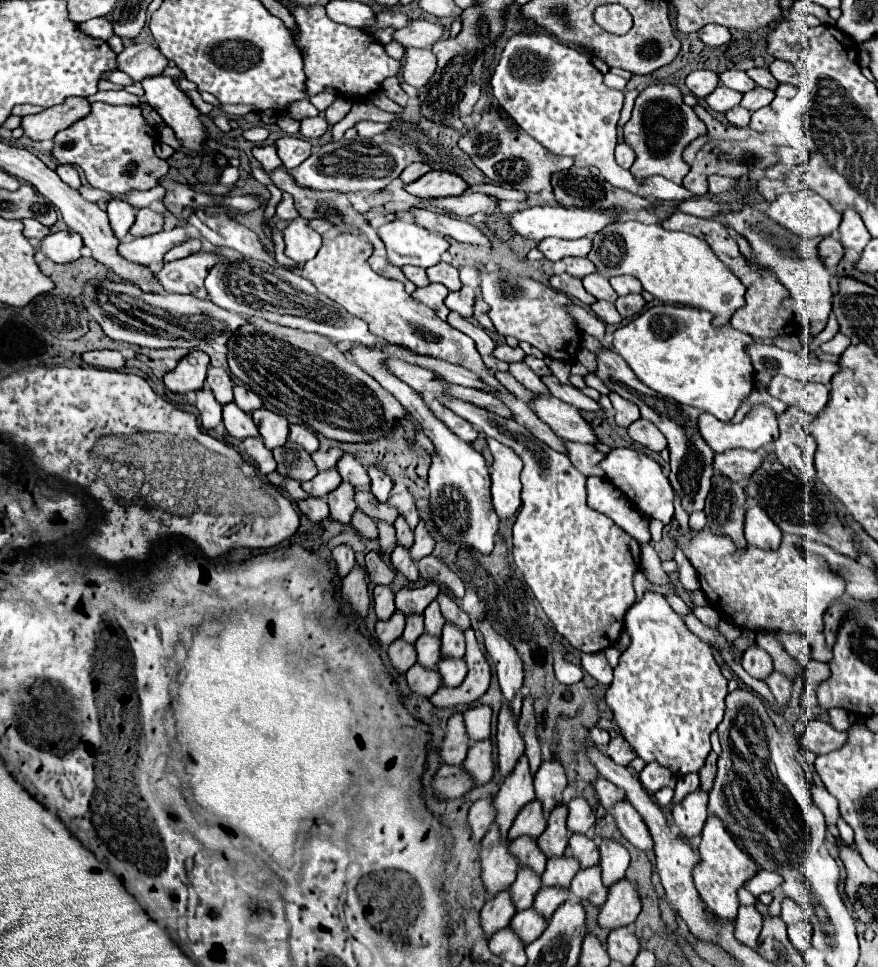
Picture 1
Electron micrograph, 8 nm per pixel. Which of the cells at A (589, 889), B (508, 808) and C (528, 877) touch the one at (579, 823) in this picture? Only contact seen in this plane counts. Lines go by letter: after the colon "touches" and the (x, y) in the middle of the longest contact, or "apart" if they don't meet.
A: apart
B: apart
C: apart

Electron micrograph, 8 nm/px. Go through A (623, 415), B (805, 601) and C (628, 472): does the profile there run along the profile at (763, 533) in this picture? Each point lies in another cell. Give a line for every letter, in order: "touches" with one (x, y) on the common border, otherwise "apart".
A: apart
B: touches (766, 548)
C: apart

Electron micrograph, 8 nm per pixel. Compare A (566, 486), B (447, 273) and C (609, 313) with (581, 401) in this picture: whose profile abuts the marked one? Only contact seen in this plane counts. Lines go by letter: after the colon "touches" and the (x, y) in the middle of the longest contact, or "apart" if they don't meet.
A: apart
B: apart
C: apart

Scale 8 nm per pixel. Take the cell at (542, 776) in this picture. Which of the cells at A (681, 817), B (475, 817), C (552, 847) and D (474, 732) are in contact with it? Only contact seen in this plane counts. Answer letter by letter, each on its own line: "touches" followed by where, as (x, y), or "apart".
A: apart
B: apart
C: touches (553, 809)
D: apart

